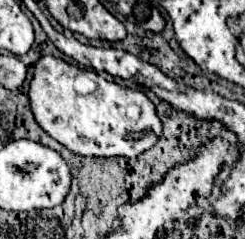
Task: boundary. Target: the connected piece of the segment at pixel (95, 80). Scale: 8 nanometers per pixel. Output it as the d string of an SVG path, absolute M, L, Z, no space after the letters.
M52 55L36 61L28 99L36 123L66 149L82 157L138 157L162 135L156 105L142 91L108 81L96 71Z

